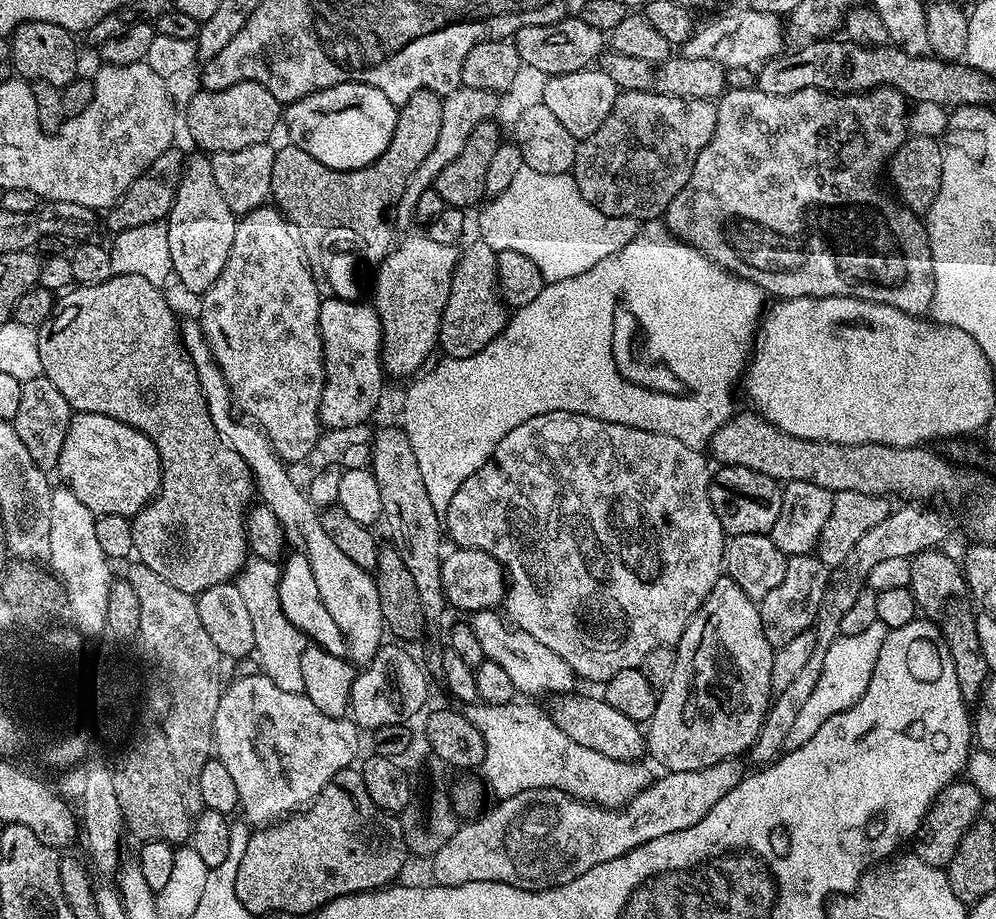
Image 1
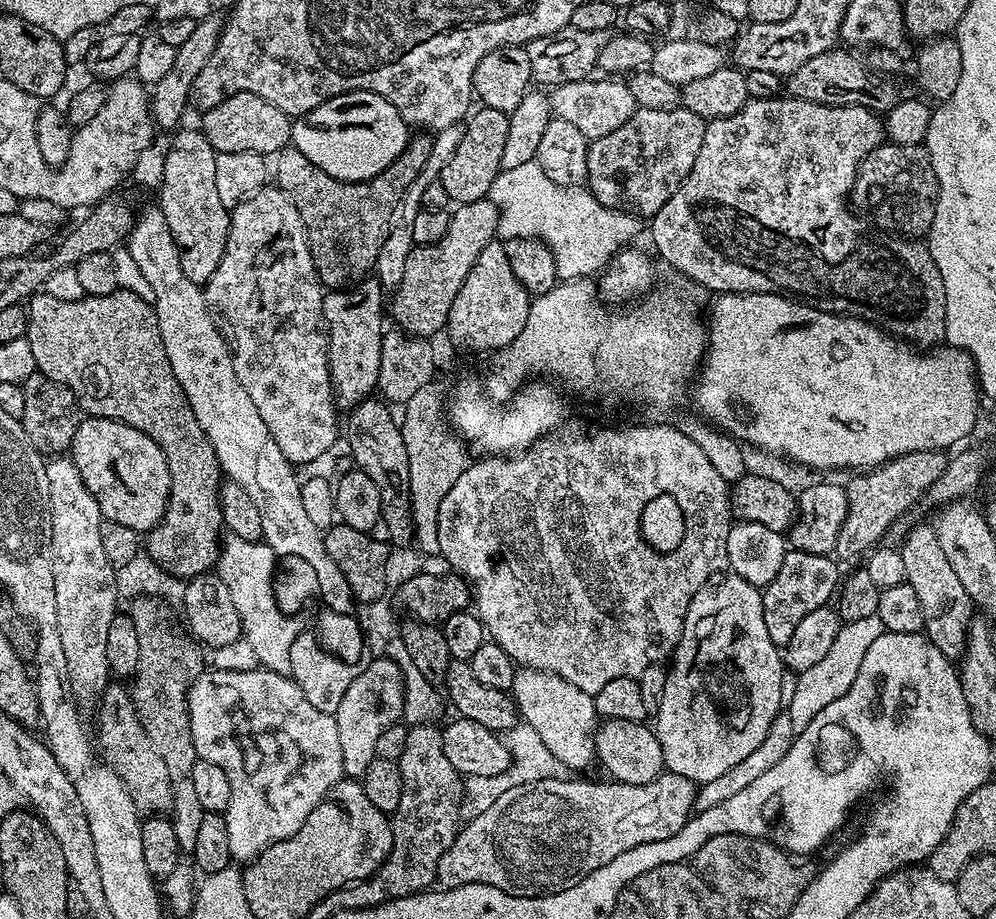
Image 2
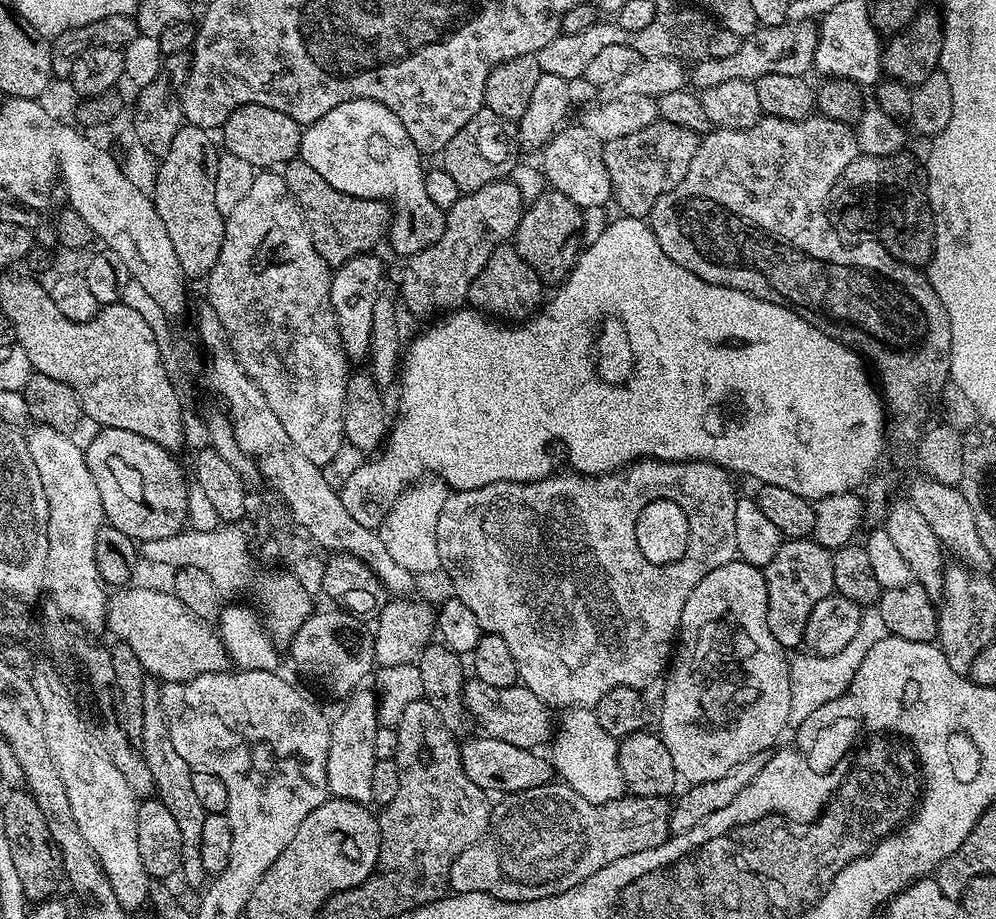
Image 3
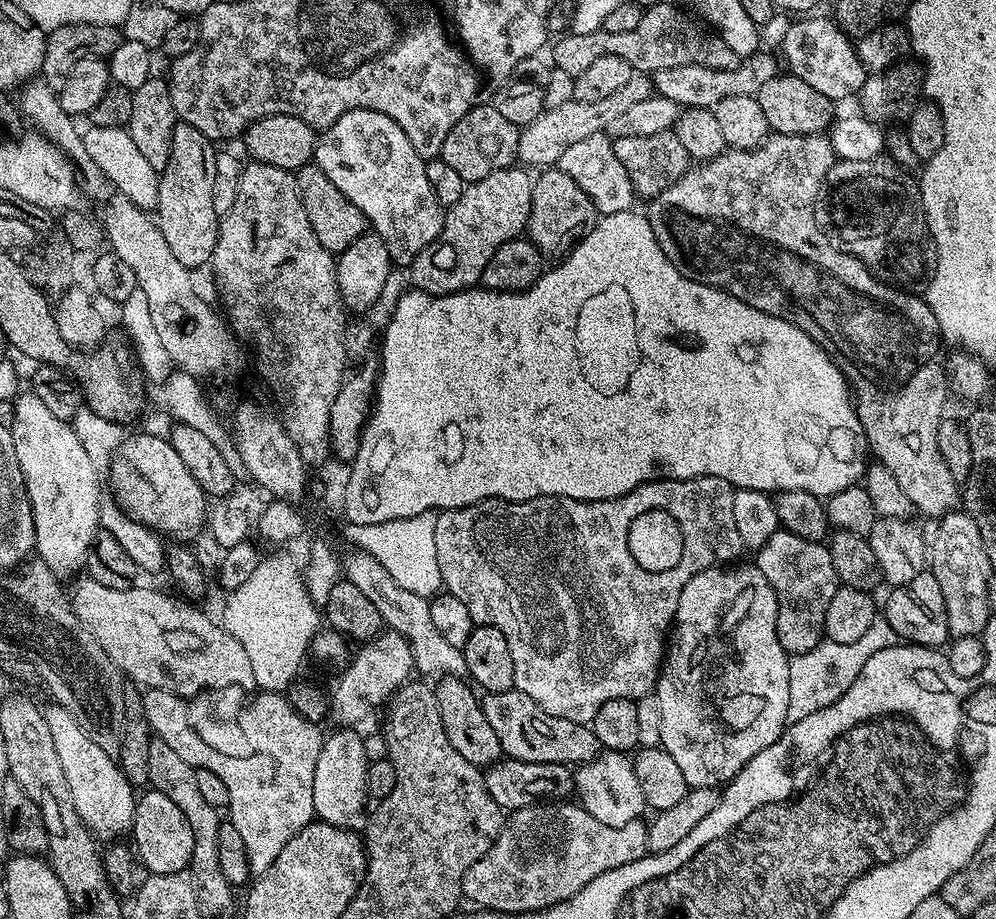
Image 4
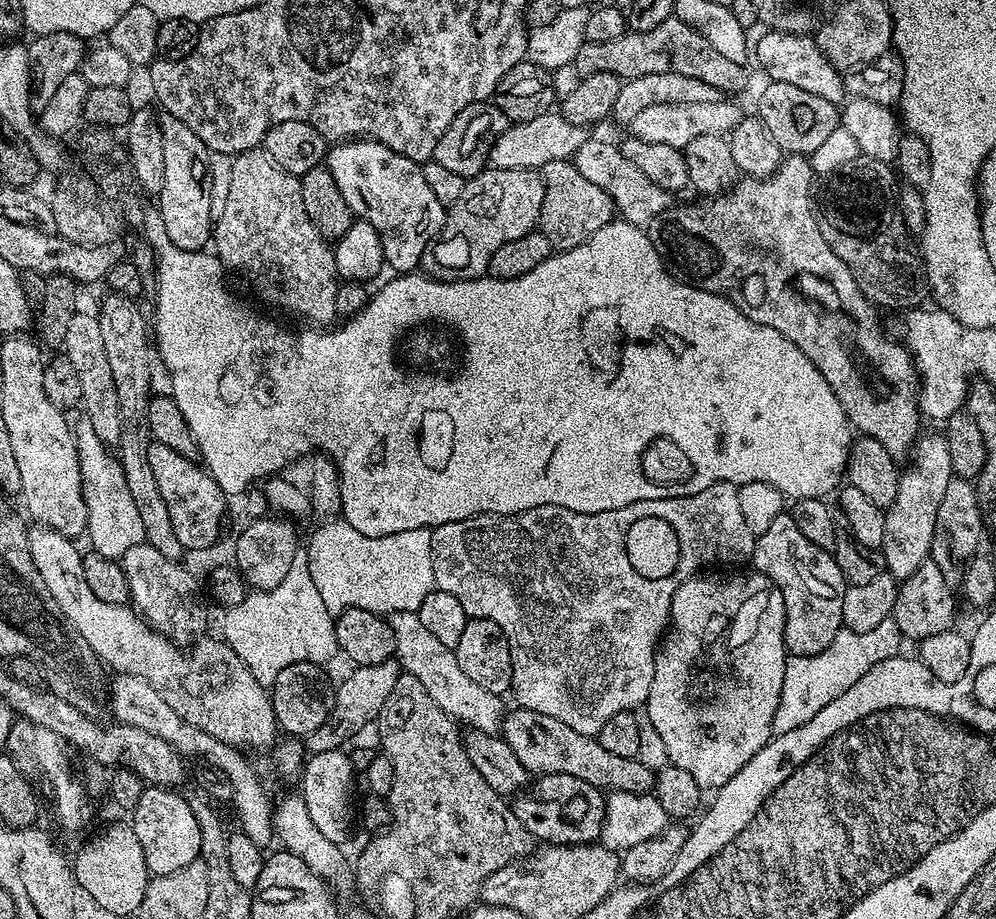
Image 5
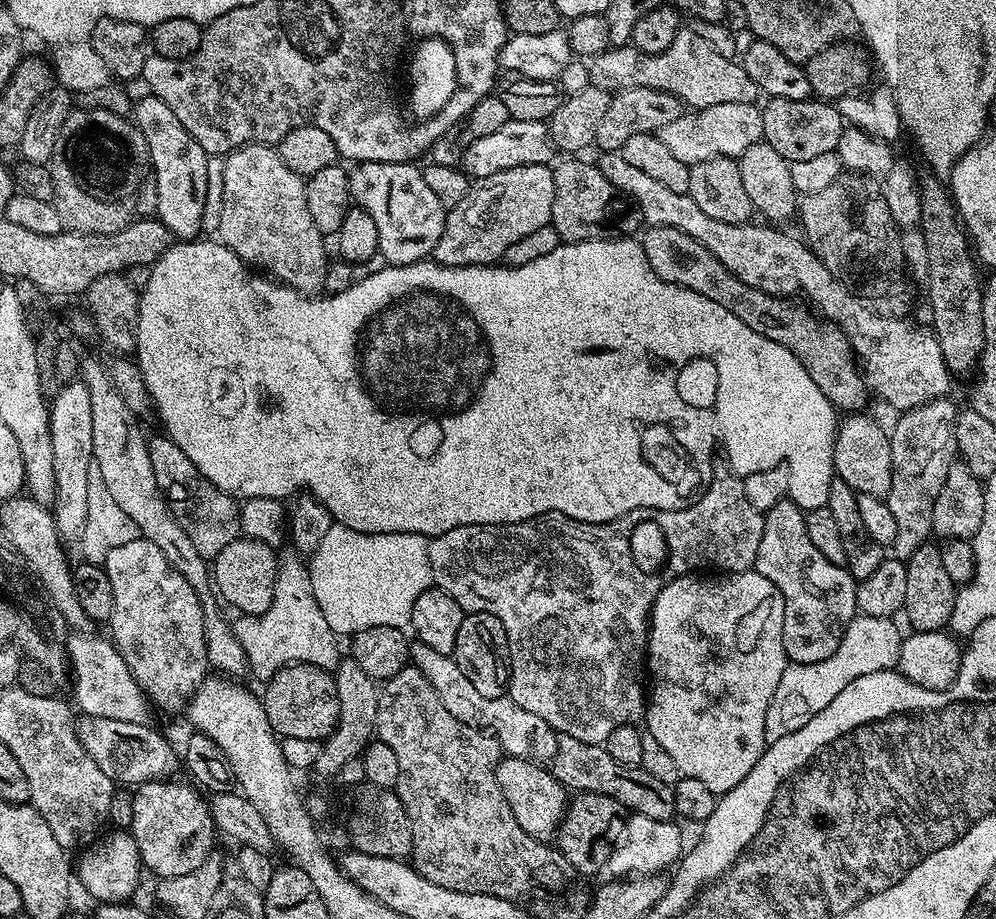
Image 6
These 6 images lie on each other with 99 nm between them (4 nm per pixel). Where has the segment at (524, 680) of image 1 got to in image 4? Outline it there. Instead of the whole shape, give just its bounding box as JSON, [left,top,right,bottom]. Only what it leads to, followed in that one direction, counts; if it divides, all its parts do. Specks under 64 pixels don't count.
[574,750,646,828]

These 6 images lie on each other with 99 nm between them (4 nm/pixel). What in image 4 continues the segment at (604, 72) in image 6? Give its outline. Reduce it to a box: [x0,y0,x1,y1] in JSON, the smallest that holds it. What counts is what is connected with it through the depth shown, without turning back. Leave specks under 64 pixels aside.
[551,2,742,78]

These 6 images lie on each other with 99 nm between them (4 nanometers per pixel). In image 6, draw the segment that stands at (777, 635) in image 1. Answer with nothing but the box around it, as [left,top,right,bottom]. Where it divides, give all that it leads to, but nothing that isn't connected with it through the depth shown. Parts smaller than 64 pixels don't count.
[754,499,858,664]

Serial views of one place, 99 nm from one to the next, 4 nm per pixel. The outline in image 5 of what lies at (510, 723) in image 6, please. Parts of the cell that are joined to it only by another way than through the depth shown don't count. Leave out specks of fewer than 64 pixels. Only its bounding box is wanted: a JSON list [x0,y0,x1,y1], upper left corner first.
[387,612,506,733]

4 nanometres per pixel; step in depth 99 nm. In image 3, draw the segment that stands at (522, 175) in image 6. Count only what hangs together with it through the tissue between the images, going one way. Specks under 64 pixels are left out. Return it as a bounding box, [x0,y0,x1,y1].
[398,178,525,316]

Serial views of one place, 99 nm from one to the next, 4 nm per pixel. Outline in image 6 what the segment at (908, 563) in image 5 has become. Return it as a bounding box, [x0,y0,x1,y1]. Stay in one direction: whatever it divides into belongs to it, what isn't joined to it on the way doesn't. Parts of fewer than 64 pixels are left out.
[886,398,958,561]

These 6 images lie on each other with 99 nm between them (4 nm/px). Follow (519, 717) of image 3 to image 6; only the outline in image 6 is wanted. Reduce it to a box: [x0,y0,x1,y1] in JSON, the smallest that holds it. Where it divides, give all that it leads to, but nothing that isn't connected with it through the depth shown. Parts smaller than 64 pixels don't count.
[550,735,676,820]

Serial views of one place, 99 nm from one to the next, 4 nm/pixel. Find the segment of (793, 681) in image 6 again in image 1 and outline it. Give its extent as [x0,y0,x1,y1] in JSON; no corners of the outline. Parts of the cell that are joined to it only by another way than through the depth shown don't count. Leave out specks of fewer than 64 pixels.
[785,620,890,749]

